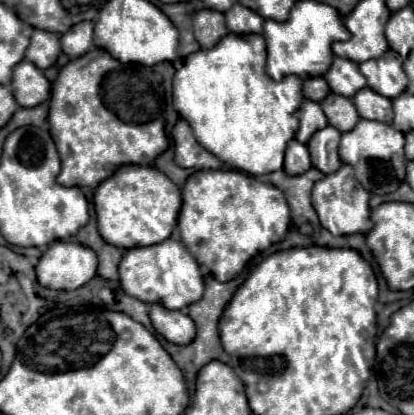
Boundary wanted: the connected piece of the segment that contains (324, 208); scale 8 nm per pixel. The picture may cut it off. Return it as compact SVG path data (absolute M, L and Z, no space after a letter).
M343 163L339 171L331 173L331 175L325 175L319 183L315 183L313 187L313 195L311 195L311 201L313 201L313 207L319 215L319 221L321 225L331 231L333 235L349 235L349 233L367 233L371 231L373 223L369 219L371 215L371 209L369 209L369 199L371 199L371 193L369 191L363 191L361 187L353 191L353 201L347 201L345 199L345 191L343 191L343 185L345 181L353 177L353 167Z

